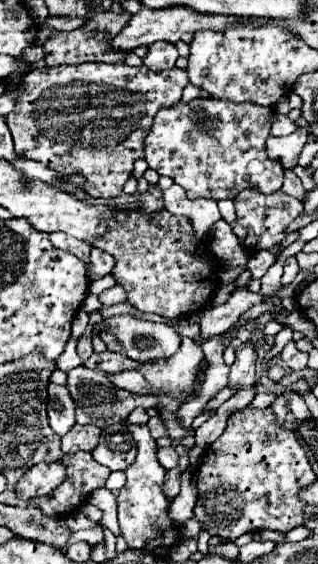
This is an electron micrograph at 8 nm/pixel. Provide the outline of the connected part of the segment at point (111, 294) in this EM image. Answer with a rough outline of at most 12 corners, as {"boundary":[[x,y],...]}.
{"boundary":[[121,285],[103,291],[99,295],[105,307],[127,301]]}

